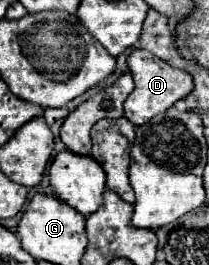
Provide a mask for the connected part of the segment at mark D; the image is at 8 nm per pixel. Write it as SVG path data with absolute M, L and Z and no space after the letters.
M135 49L129 55L127 65L129 65L129 71L133 73L135 89L125 101L125 117L135 125L143 125L149 119L153 119L155 115L167 111L175 101L187 97L193 89L193 81L191 81L189 73L183 73L183 71L167 65L165 61L159 61L155 55L151 55L143 49Z

